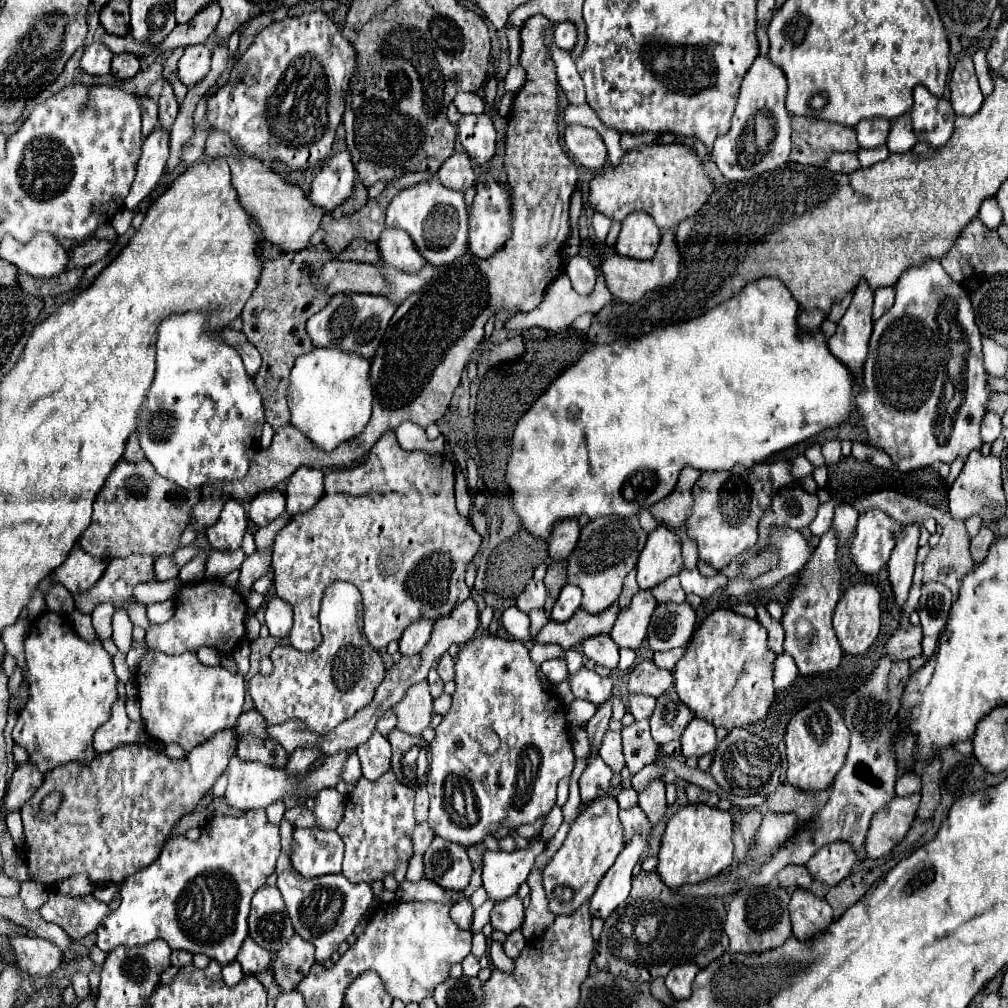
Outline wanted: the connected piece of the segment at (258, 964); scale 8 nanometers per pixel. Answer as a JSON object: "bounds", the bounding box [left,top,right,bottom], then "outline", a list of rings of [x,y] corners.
{"bounds":[237,936,271,974],"outline":[[[251,936],[245,938],[245,944],[241,946],[241,952],[237,954],[239,964],[243,966],[245,974],[255,974],[259,970],[265,970],[271,962],[271,952],[261,948]]]}

